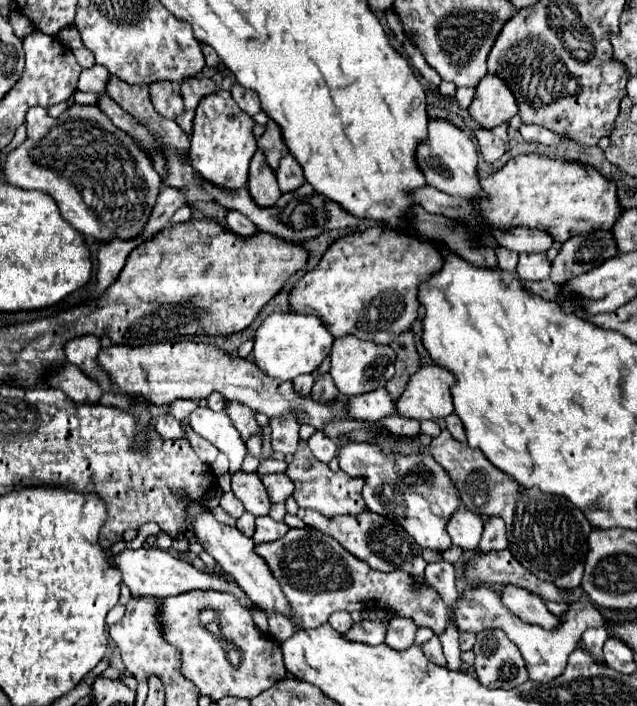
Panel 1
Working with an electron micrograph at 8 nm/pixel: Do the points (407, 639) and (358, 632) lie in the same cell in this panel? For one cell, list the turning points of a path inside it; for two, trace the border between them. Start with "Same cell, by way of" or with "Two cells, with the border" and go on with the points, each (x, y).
Two cells, with the border (385, 642), (385, 636), (387, 635), (390, 621), (394, 617), (397, 617), (398, 615)

